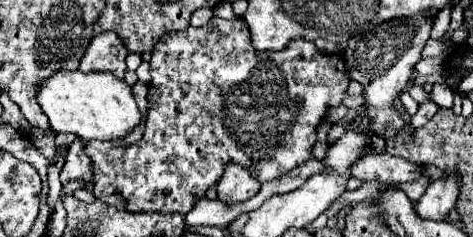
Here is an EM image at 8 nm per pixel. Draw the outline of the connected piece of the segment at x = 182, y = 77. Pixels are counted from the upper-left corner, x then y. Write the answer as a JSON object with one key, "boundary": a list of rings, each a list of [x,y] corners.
{"boundary":[[[213,17],[209,23],[205,23],[203,27],[187,27],[185,31],[171,31],[169,35],[163,35],[161,41],[153,47],[153,57],[151,57],[151,83],[149,83],[149,93],[147,93],[147,101],[149,101],[149,109],[147,109],[147,119],[145,119],[145,133],[143,137],[129,145],[125,143],[125,139],[119,141],[109,141],[109,143],[87,143],[85,145],[85,155],[91,157],[93,161],[93,171],[95,171],[95,189],[93,195],[103,201],[105,205],[113,205],[117,209],[125,209],[129,213],[141,213],[141,211],[149,211],[149,213],[179,213],[185,215],[193,209],[193,205],[205,197],[205,191],[215,185],[221,175],[223,169],[229,163],[237,163],[241,167],[245,167],[253,177],[257,177],[259,183],[267,183],[273,179],[279,179],[283,175],[287,175],[291,169],[303,165],[305,161],[309,161],[313,157],[313,145],[317,141],[317,125],[323,121],[325,113],[329,107],[337,107],[343,103],[345,97],[349,97],[347,87],[349,87],[349,75],[345,71],[345,61],[341,55],[331,55],[331,53],[321,53],[315,43],[311,41],[303,41],[303,39],[295,39],[293,43],[289,43],[283,51],[263,51],[257,53],[251,47],[251,39],[249,39],[249,29],[247,23],[237,17],[237,19],[219,19]]]}

